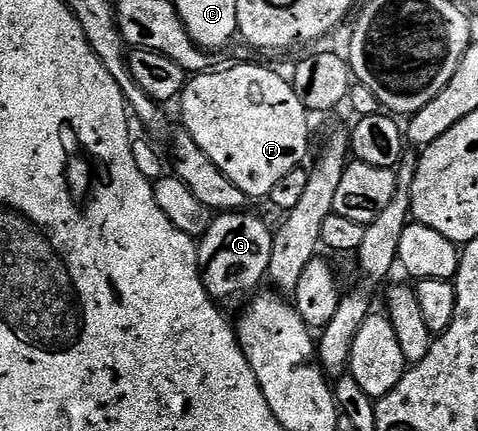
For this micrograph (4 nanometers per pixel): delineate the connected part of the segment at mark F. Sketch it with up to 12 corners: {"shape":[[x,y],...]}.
{"shape":[[265,66],[194,74],[183,129],[251,200],[309,154],[310,111]]}

